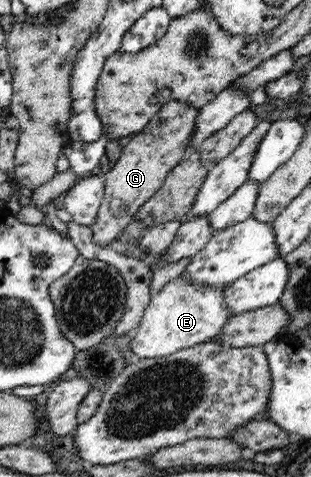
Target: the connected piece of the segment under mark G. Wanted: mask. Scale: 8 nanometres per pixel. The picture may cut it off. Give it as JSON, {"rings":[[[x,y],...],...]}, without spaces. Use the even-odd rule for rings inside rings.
{"rings":[[[183,102],[166,103],[140,132],[132,136],[122,149],[120,158],[110,171],[103,175],[104,197],[93,219],[94,223],[89,226],[94,245],[109,248],[117,241],[120,234],[133,222],[140,207],[161,188],[169,171],[182,162],[181,155],[189,145],[197,113],[197,108]]]}

